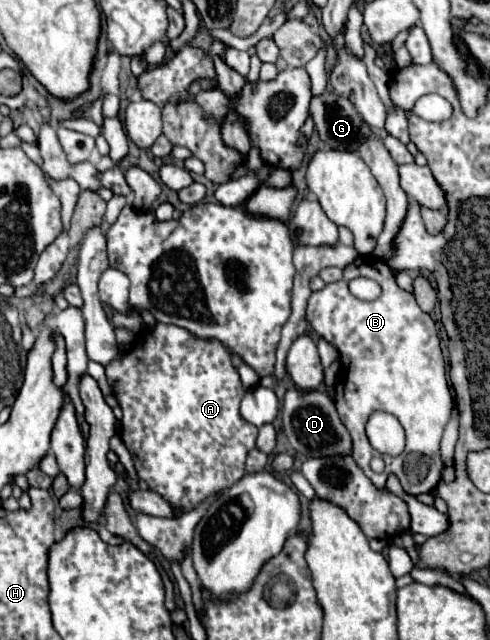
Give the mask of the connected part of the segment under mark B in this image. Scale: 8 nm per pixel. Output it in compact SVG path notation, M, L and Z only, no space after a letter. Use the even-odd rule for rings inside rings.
M358 255L354 263L344 267L344 279L314 291L308 299L306 317L312 329L340 351L342 365L336 379L336 409L344 427L350 431L352 457L358 467L380 489L386 477L394 473L406 493L430 493L438 485L444 467L440 459L440 439L444 423L448 423L450 417L434 413L434 407L444 407L444 401L452 401L446 363L432 317L418 307L412 293L396 285L394 273L386 261L374 255ZM354 277L374 279L382 287L382 295L374 301L356 299L348 291L348 281ZM374 411L392 413L402 423L406 431L406 449L400 457L380 455L370 445L364 425ZM376 455L386 463L382 473L370 469L370 461Z

